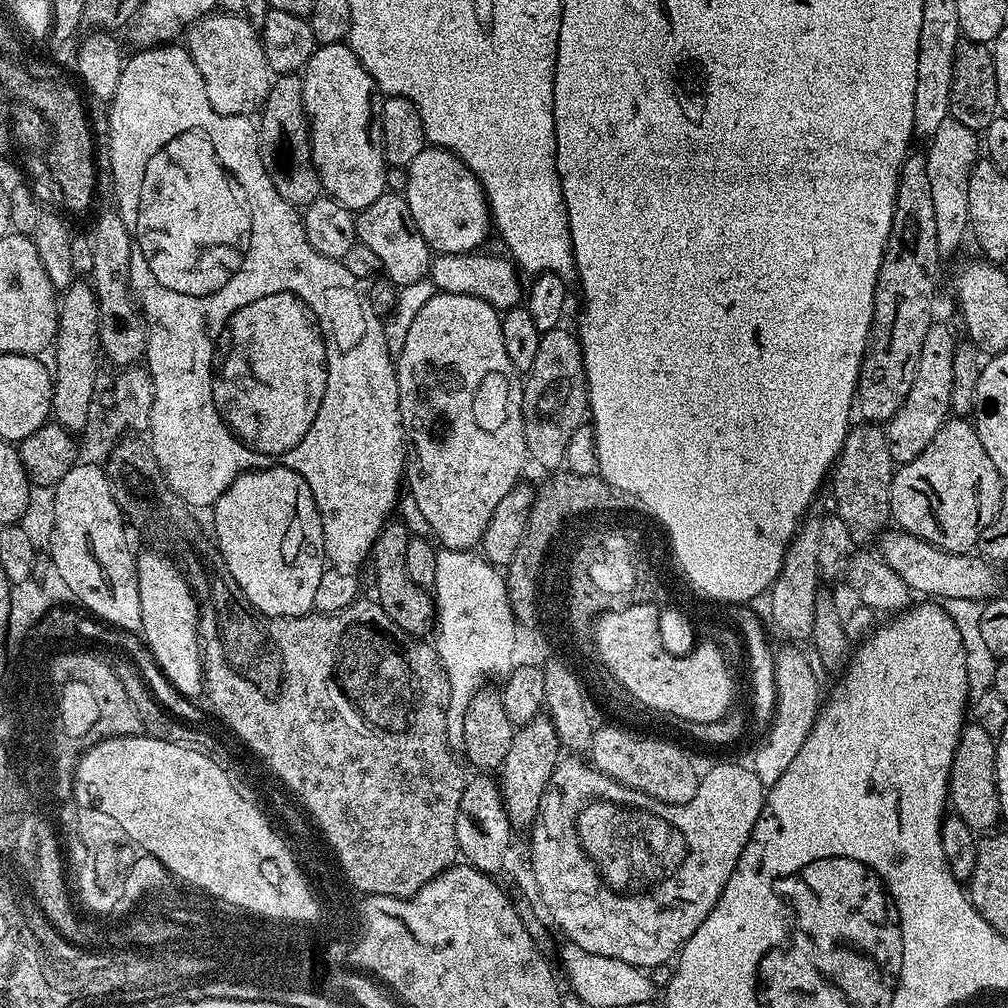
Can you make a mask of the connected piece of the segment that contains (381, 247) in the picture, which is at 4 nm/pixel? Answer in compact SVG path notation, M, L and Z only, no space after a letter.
M385 190L375 202L370 202L356 216L356 238L382 262L382 273L397 289L425 279L434 257L428 243L422 238L410 214L407 199L399 191Z

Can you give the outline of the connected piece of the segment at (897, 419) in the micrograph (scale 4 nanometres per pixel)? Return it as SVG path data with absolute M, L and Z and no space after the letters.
M934 322L926 330L926 338L922 338L922 354L918 358L918 370L914 378L914 386L910 386L910 394L906 394L906 402L887 421L886 431L890 458L893 465L909 464L938 434L945 420L950 416L950 386L954 382L954 354L958 340L944 322Z

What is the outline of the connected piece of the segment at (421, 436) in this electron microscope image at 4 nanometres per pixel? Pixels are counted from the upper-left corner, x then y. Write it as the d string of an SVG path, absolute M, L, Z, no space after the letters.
M437 291L435 296L419 310L414 322L410 323L405 345L400 356L395 357L396 377L398 378L398 402L400 403L400 425L404 428L406 441L406 488L414 494L414 502L418 502L418 510L430 522L432 536L443 547L475 549L484 537L486 526L494 514L494 506L510 494L512 487L521 479L524 463L529 463L526 434L524 433L524 415L522 414L522 394L524 381L522 374L510 362L510 354L506 354L506 346L502 343L501 313L490 302L482 298L471 297L470 294L454 294Z

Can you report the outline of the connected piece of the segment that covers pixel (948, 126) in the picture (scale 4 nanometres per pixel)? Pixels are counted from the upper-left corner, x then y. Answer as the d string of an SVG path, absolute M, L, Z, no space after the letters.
M947 119L927 141L926 178L930 178L930 195L934 198L934 223L938 230L938 250L941 257L948 258L960 248L960 243L970 232L972 219L968 209L970 170L982 152L981 137L970 126Z

